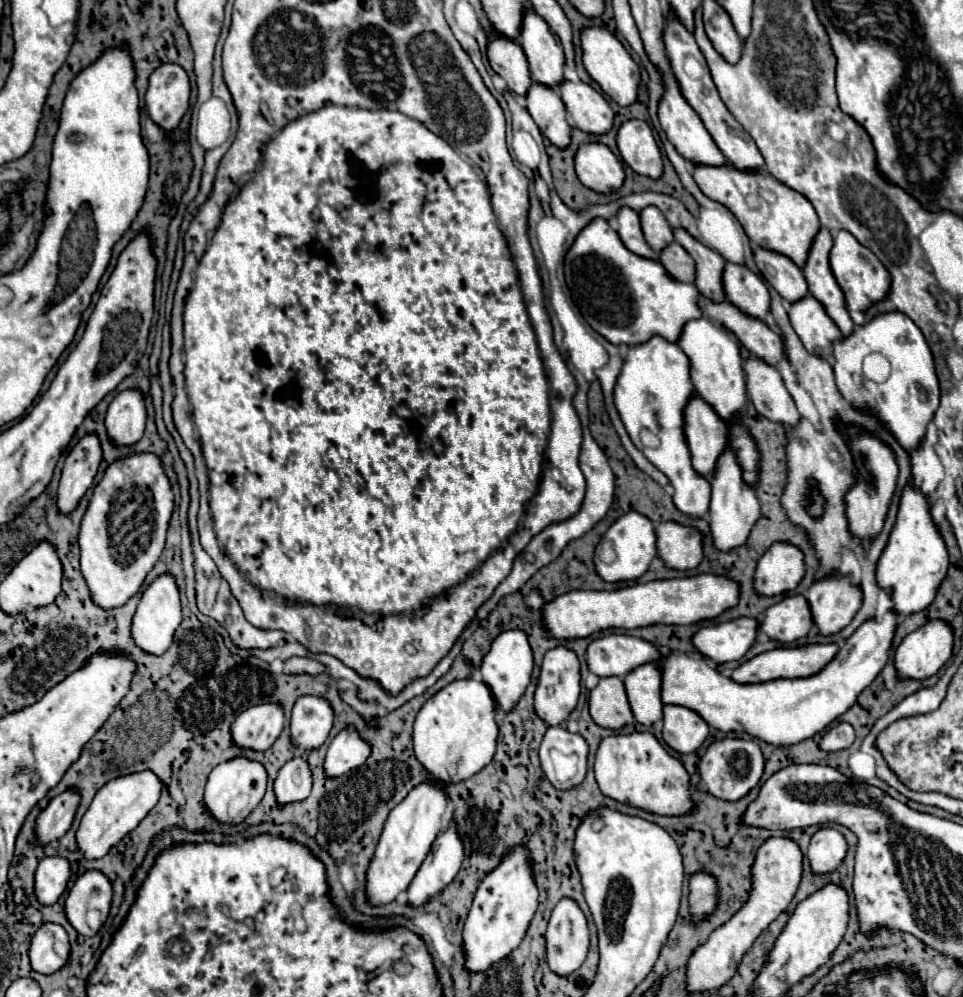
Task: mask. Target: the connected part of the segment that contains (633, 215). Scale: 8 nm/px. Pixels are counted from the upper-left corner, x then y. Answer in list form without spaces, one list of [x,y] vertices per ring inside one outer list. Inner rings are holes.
[[[623,206],[617,214],[617,232],[623,240],[623,244],[639,256],[645,258],[657,258],[657,254],[647,246],[643,232],[641,232],[641,224],[639,224],[639,214],[635,210],[631,210],[629,206]]]

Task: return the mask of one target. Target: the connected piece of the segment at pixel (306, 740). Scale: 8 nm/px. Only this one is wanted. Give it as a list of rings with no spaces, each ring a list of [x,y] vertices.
[[[301,696],[293,706],[291,742],[301,754],[317,750],[329,736],[333,726],[333,710],[325,698]]]

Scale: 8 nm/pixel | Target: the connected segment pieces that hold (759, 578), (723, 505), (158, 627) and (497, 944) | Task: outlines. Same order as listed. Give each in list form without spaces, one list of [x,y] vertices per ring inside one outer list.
[[[773,544],[757,562],[753,586],[759,596],[779,596],[795,590],[803,574],[803,554],[791,544]]]
[[[731,448],[723,452],[723,456],[717,462],[715,474],[711,478],[711,506],[709,506],[709,528],[711,528],[711,538],[713,546],[721,552],[731,552],[743,542],[747,542],[747,534],[751,532],[751,526],[759,520],[759,498],[755,496],[755,490],[751,490],[743,478],[741,478],[741,468],[735,460],[735,454]]]
[[[171,574],[159,576],[141,596],[141,602],[135,610],[133,622],[131,622],[131,636],[135,644],[145,652],[145,654],[155,654],[161,656],[167,652],[167,648],[173,642],[173,634],[181,624],[181,604],[179,604],[179,590],[175,584],[175,578]]]
[[[515,848],[503,862],[479,884],[473,906],[463,928],[465,970],[471,974],[489,970],[495,962],[503,960],[525,936],[525,930],[537,908],[537,886],[531,876],[531,864],[523,848]]]

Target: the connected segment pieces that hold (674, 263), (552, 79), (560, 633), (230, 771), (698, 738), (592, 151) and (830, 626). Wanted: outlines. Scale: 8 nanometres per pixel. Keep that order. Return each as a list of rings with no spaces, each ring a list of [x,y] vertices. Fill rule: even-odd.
[[[671,242],[669,246],[665,246],[659,254],[659,260],[675,280],[679,282],[695,280],[695,262],[679,242]]]
[[[531,6],[523,12],[517,42],[529,60],[533,80],[545,86],[555,86],[563,80],[563,46],[559,38],[555,38],[547,22],[539,18],[539,14],[535,14]]]
[[[699,574],[691,578],[657,580],[647,584],[635,584],[617,588],[611,592],[567,592],[545,604],[543,618],[549,636],[553,638],[587,638],[607,628],[641,628],[651,624],[697,624],[711,620],[723,610],[737,604],[737,582],[713,574]]]
[[[233,758],[229,762],[219,764],[207,780],[203,804],[209,816],[213,816],[221,824],[241,824],[263,800],[267,774],[259,762],[251,762],[245,758]]]
[[[667,704],[663,714],[663,740],[681,754],[695,752],[709,734],[707,722],[695,710]]]
[[[583,142],[575,154],[575,172],[579,180],[595,192],[613,192],[621,188],[625,172],[619,158],[601,142]]]
[[[823,578],[807,592],[813,624],[821,636],[831,636],[843,630],[861,608],[861,590],[851,584],[851,578]]]

